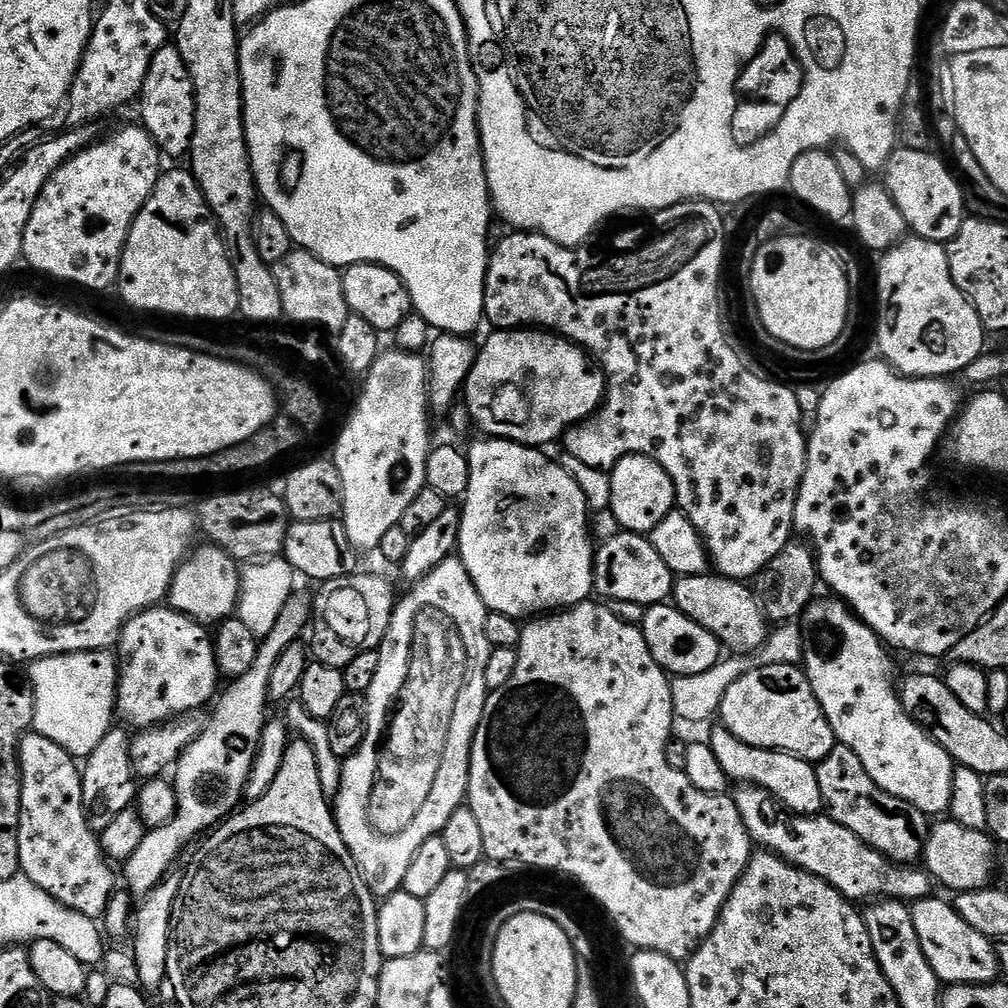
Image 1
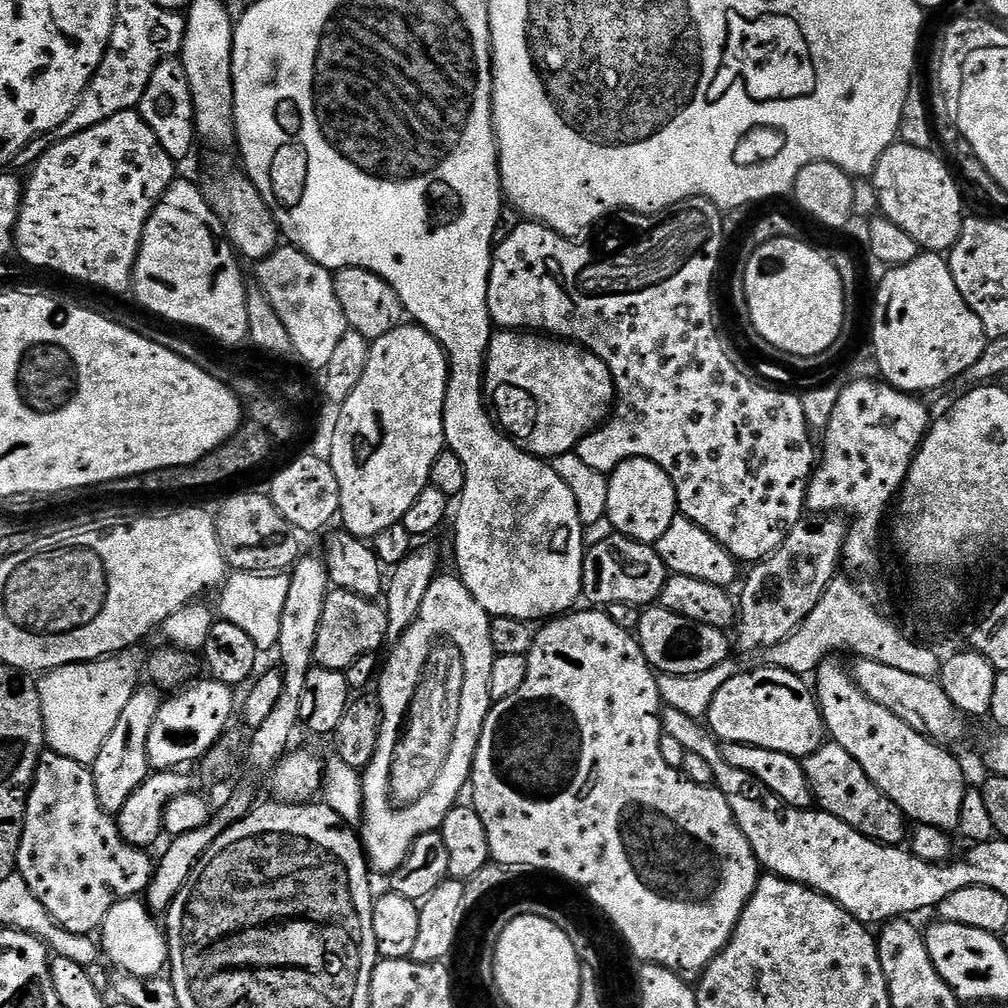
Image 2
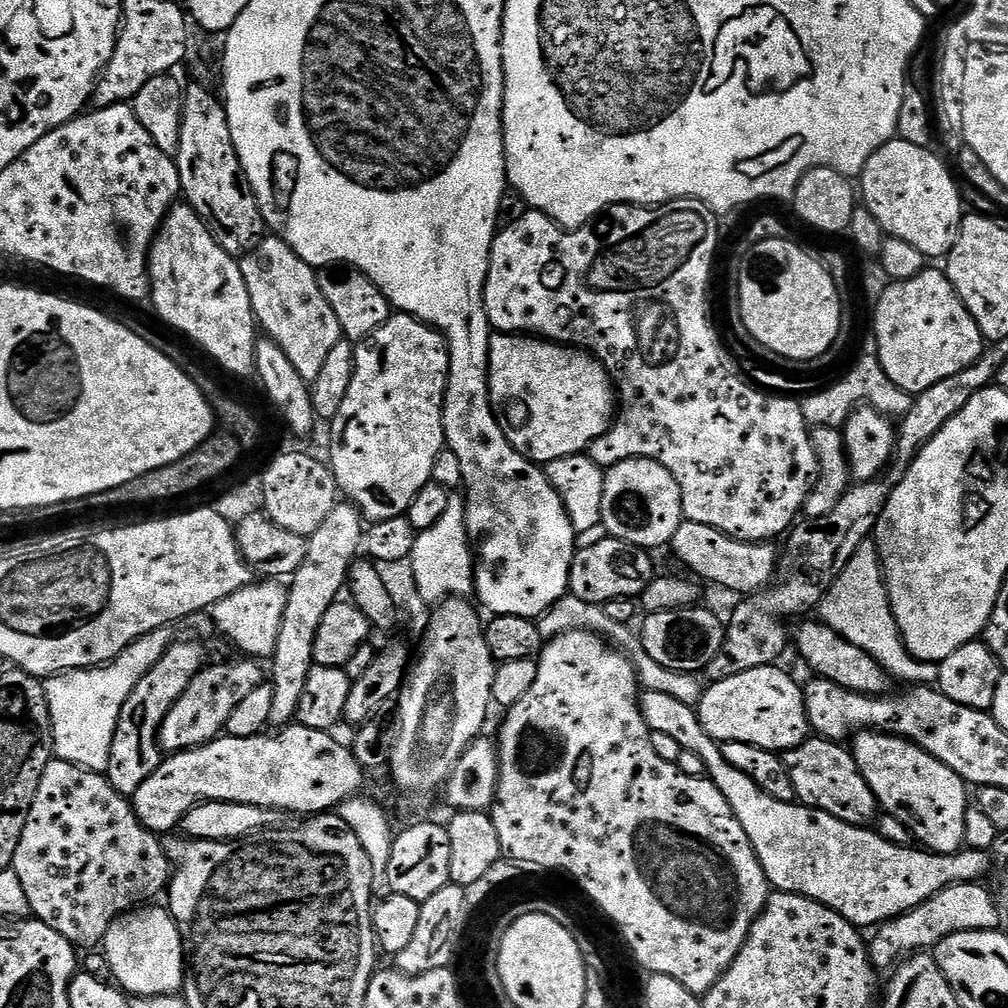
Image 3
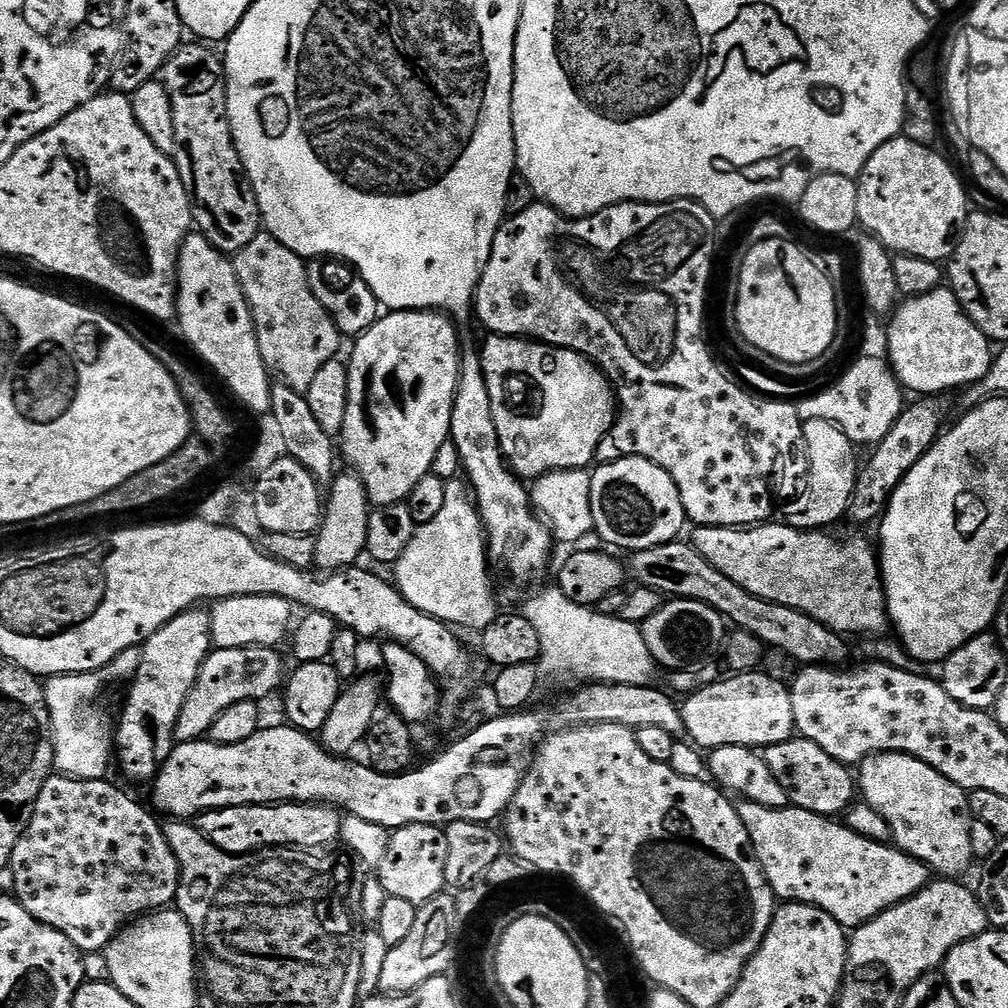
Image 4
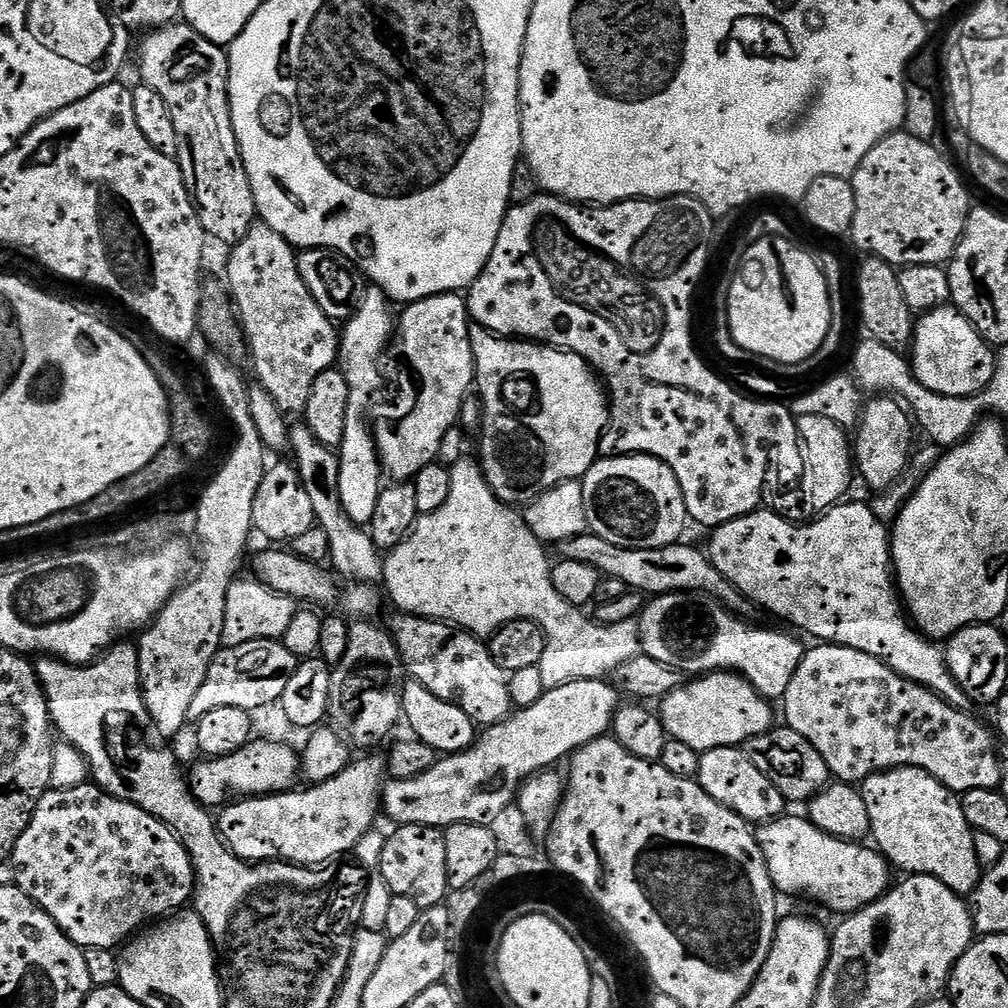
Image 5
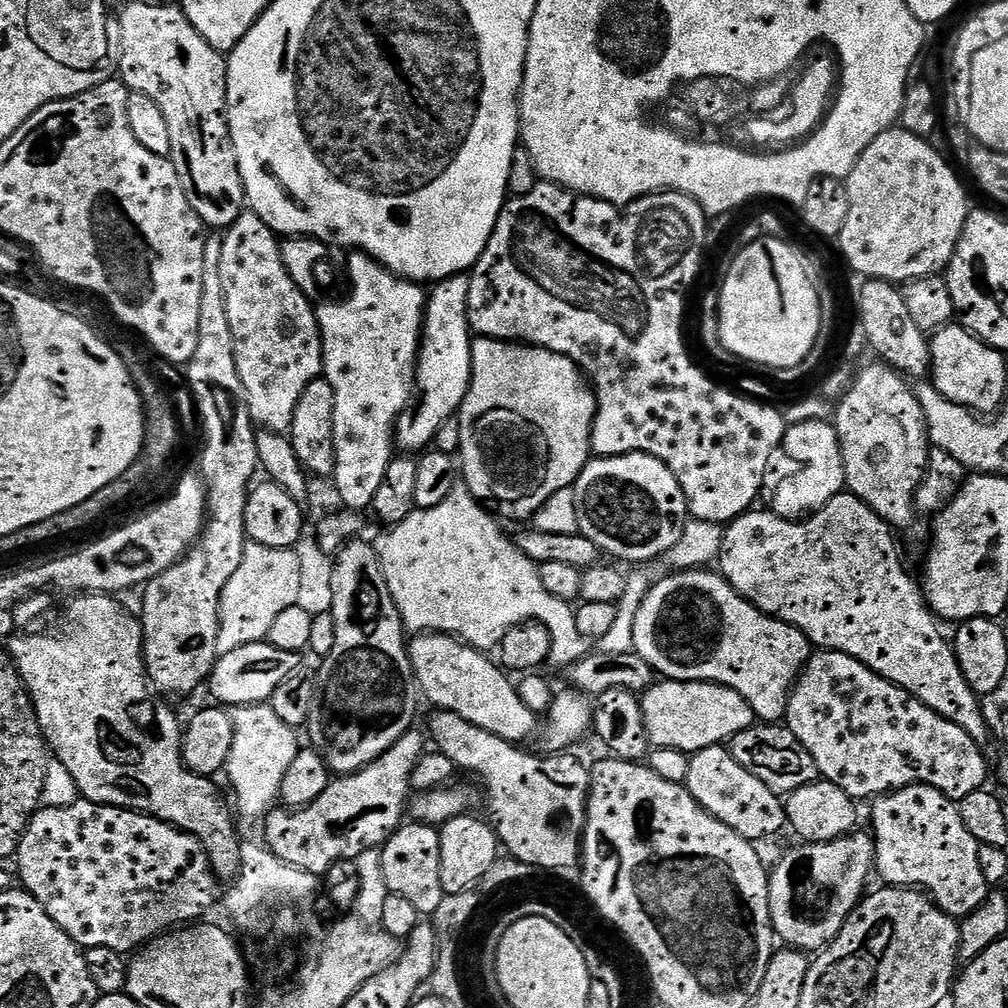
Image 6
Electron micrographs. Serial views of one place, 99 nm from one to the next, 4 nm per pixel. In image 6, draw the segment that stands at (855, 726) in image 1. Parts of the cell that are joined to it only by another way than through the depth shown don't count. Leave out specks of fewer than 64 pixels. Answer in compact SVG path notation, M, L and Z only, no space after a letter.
M911 784L875 797L870 807L871 831L876 842L875 871L878 876L880 872L885 885L923 890L943 912L953 918L969 916L986 902L990 886L986 882L986 874L982 872L980 843L972 837L970 830L966 830L966 822L962 822L959 807L947 796L928 784Z

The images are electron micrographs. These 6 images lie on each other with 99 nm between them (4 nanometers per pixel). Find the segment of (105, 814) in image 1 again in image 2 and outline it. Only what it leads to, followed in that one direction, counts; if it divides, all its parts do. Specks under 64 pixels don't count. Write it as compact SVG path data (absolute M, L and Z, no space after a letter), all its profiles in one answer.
M155 687L137 688L130 702L126 702L114 730L110 730L110 738L106 738L102 750L98 750L98 758L90 765L94 790L98 790L98 802L104 812L120 812L130 799L130 794L134 794L134 790L138 790L138 786L142 786L142 782L150 775L146 742L150 738L150 726L154 726L154 718L161 703L161 693Z

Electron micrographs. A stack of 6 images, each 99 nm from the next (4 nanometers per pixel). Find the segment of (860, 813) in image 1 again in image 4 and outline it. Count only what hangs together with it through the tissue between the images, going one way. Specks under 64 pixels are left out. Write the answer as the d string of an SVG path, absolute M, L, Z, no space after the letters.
M793 738L786 742L772 744L763 749L762 755L766 766L770 766L770 774L778 778L782 790L786 790L789 805L793 808L810 810L819 816L836 818L847 813L858 796L858 784L854 772L849 765L838 762L822 750L822 746L814 746L814 742L803 738Z

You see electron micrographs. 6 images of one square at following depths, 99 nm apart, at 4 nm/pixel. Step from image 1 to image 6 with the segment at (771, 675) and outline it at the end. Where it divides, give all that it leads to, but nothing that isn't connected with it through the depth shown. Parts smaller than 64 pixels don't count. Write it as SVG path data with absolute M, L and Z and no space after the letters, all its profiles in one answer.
M661 679L643 693L640 705L646 722L646 730L653 745L657 748L682 750L689 754L700 752L703 748L723 745L725 742L731 741L732 737L738 735L742 730L751 728L753 724L757 723L752 707L746 702L746 698L742 698L742 694L738 694L725 684L714 684L702 680Z

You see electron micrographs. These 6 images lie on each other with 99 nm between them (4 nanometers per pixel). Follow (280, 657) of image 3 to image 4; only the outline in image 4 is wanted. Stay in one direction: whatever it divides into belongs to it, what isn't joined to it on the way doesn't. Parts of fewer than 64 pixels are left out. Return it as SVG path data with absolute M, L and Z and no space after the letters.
M344 470L333 479L330 485L330 491L326 496L326 507L322 512L320 527L315 533L316 537L316 562L315 567L323 570L325 573L339 572L342 568L351 568L357 563L356 560L366 552L366 526L368 525L368 513L370 505L368 495L364 489L364 483L356 477L356 473L351 470Z

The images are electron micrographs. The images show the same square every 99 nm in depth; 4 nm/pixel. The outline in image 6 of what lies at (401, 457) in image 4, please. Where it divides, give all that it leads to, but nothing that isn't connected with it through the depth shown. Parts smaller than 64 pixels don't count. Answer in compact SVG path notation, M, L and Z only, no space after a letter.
M467 275L451 276L449 280L441 280L435 285L436 288L430 292L426 302L426 313L424 316L424 331L420 342L420 354L416 362L416 374L414 377L415 397L414 407L405 410L396 420L396 431L394 440L400 444L405 453L420 454L435 441L438 430L447 420L453 419L459 413L462 402L468 393L470 378L472 377L472 341L474 333L468 325L468 303L470 302L470 279Z

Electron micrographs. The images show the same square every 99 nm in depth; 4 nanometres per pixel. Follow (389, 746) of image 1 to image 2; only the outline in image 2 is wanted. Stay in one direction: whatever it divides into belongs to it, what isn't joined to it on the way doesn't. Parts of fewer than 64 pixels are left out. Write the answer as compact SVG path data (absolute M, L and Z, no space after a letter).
M446 632L432 636L420 674L406 708L400 716L396 740L388 766L386 806L390 812L406 812L420 804L436 786L456 744L458 724L462 714L466 652Z

